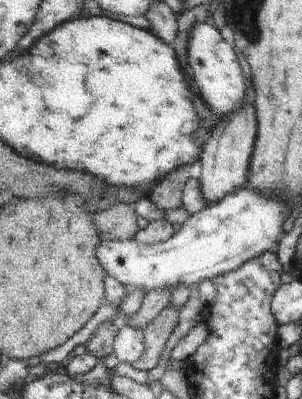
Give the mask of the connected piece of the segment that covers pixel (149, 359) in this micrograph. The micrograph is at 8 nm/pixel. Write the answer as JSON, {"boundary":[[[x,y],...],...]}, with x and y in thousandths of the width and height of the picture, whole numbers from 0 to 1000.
{"boundary":[[[560,764],[533,777],[526,789],[507,797],[507,805],[493,805],[487,820],[470,825],[480,850],[480,885],[467,890],[467,900],[437,910],[447,925],[490,932],[520,915],[526,895],[546,875],[546,860],[593,810],[593,782],[573,764]]]}

